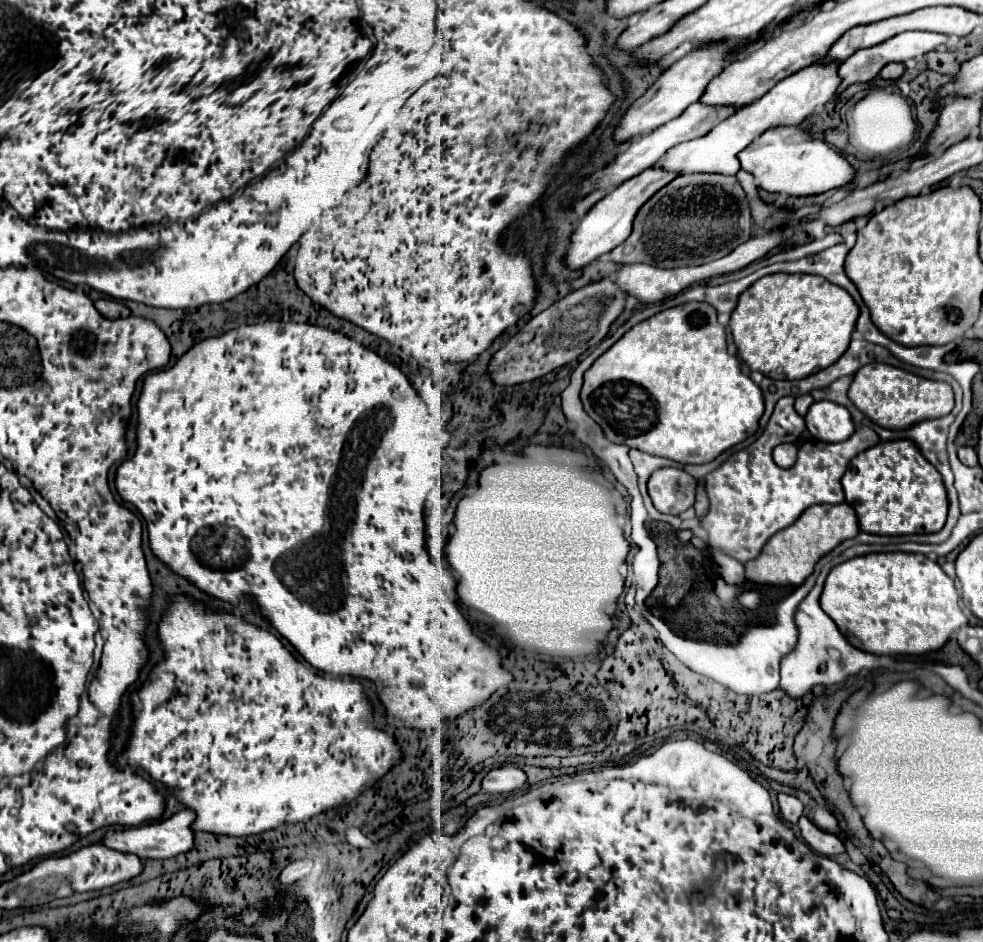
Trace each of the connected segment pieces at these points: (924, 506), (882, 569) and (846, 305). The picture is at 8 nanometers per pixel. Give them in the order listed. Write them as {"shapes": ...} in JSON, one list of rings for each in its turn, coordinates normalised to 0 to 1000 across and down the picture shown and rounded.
{"shapes":[[[[928,467],[893,469],[867,486],[857,505],[861,533],[871,541],[877,565],[885,567],[946,567],[956,565],[964,546],[964,527],[956,501],[940,488]]],[[[924,586],[881,588],[848,601],[834,641],[867,686],[887,694],[950,692],[970,669],[983,665],[970,618],[946,592]]],[[[783,291],[773,295],[769,301],[765,301],[765,306],[757,310],[757,314],[753,314],[751,327],[743,338],[743,350],[753,380],[763,389],[763,393],[771,393],[785,403],[814,403],[826,395],[834,395],[834,391],[848,386],[857,378],[859,369],[863,369],[863,361],[871,346],[873,333],[875,329],[867,314],[836,293]]]]}

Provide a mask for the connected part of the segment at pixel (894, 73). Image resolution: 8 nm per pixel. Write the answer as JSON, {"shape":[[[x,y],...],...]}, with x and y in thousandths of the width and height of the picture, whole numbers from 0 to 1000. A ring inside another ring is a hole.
{"shape":[[[903,68],[903,70],[895,76],[895,81],[897,81],[899,85],[914,85],[918,79],[920,79],[920,68]]]}

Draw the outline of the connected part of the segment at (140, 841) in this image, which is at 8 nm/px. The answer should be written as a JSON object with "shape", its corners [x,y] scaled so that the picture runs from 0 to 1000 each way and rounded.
{"shape":[[[185,860],[185,862],[181,862],[169,870],[146,875],[142,879],[132,879],[126,883],[110,883],[104,896],[108,896],[114,902],[120,902],[120,904],[140,907],[144,913],[149,913],[149,911],[159,911],[159,913],[177,911],[177,909],[187,907],[187,904],[197,900],[197,883],[195,883],[197,870],[199,870],[199,862]]]}

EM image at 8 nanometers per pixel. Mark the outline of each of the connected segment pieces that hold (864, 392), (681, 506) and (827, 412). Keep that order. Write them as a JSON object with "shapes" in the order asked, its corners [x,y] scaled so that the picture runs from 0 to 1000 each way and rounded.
{"shapes":[[[[889,384],[877,389],[871,395],[867,410],[863,414],[863,423],[879,442],[883,442],[889,450],[903,456],[920,456],[936,446],[962,442],[970,433],[970,416],[966,408],[936,401],[918,391],[909,391],[903,386],[889,386]]],[[[669,497],[659,510],[659,524],[673,546],[694,546],[706,535],[708,507],[692,497]]],[[[828,427],[820,439],[820,452],[834,469],[859,469],[871,459],[865,437],[848,427]]]]}

